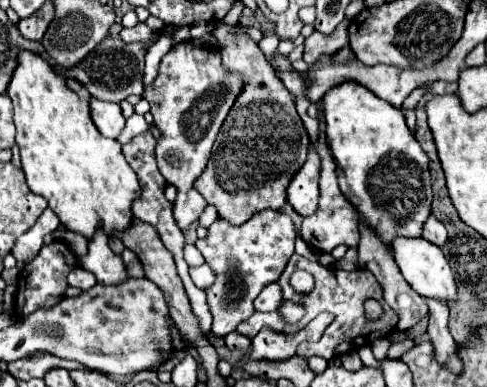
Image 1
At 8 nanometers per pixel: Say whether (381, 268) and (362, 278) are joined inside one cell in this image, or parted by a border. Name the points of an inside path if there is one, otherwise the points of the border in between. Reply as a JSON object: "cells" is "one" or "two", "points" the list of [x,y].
{"cells":"two","points":[[360,267],[371,271],[372,275],[380,282],[384,301],[399,317],[397,330]]}

